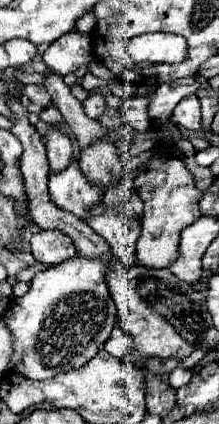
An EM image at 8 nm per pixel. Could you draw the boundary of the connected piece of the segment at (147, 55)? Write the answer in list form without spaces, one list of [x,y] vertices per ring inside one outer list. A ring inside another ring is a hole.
[[[170,32],[142,34],[130,40],[130,56],[134,62],[178,64],[186,60],[186,40]]]

